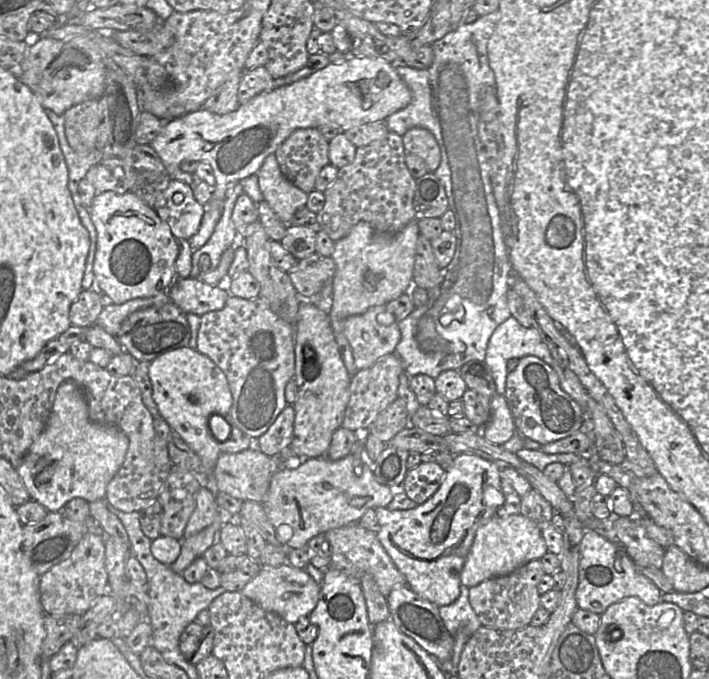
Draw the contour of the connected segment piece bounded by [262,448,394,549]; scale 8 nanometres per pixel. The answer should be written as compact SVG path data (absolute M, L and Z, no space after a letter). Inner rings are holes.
M364 448L364 456L362 457L350 453L342 459L333 461L327 458L326 456L322 456L307 459L296 469L286 469L284 467L281 467L281 469L276 471L271 476L268 492L262 502L266 515L275 530L275 537L277 538L277 540L283 545L287 545L293 549L298 549L305 545L308 545L309 540L312 539L313 537L316 537L319 534L325 534L327 531L331 529L340 528L353 523L358 523L360 518L369 509L375 509L379 507L386 508L388 504L390 504L390 502L392 501L394 494L390 490L390 487L384 486L377 482L373 471L371 471L371 465L373 465L373 463L370 463L366 459Z

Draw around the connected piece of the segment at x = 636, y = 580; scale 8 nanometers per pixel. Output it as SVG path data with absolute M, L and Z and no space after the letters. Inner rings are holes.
M585 530L580 543L578 608L602 615L606 609L626 597L638 597L648 606L662 601L661 590L640 571L624 548L594 530Z

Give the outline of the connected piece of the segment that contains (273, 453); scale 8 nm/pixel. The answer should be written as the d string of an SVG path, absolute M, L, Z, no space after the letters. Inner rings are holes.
M286 405L269 429L258 440L260 451L269 457L278 457L284 448L289 447L293 439L295 412L292 405Z

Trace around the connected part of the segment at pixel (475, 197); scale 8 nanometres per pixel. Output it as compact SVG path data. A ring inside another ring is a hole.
M500 12L479 16L469 24L458 24L442 38L431 44L434 58L430 67L416 69L396 65L396 70L411 91L410 103L385 119L390 131L402 136L413 127L429 130L436 139L441 161L434 174L444 185L451 210L455 217L452 233L456 238L453 259L442 268L442 281L427 290L428 301L398 322L401 338L395 354L403 362L404 371L410 376L425 374L436 379L446 370L460 370L469 361L485 361L489 339L494 330L510 316L507 303L511 261L501 228L501 217L496 203L485 149L478 134L479 104L483 91L495 87L496 80L487 54L488 40L499 20Z

